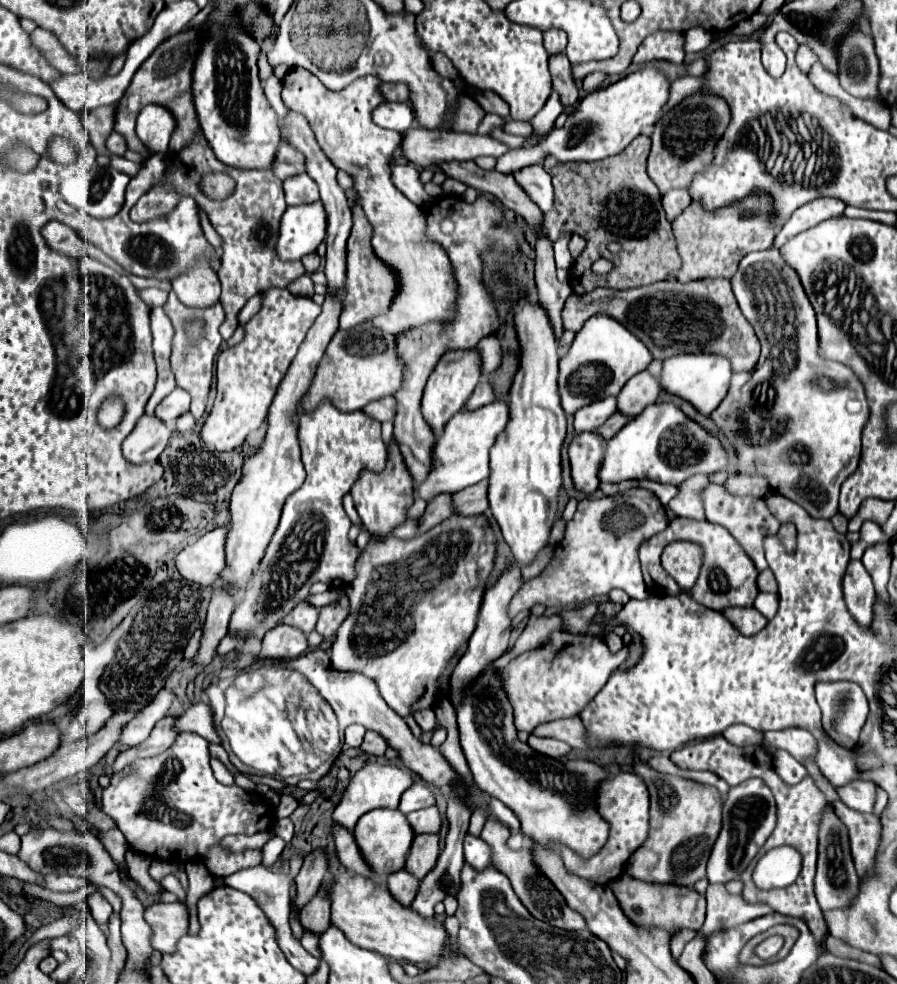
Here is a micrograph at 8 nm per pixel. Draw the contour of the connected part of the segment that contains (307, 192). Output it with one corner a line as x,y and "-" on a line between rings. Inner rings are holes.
308,174
292,176
284,180
284,192
286,192
286,204
310,204
318,200
318,188
316,182

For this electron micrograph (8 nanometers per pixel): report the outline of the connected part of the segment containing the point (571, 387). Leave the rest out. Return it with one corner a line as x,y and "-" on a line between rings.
592,316
576,334
570,350
560,358
558,390
564,412
574,414
592,402
618,396
622,386
636,372
642,372
650,362
652,354
648,348
636,340
636,336
632,336
620,322
612,320
610,316

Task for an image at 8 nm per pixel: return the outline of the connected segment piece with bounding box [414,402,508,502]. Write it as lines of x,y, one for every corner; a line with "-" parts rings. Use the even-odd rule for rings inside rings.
492,402
474,412
460,412
446,422
444,432
436,438
432,448
432,468
428,476
414,486
414,498
422,498
426,502
434,500
438,494
454,494
466,486
478,484
488,478
488,452
494,444
498,432
504,430
508,422
508,404

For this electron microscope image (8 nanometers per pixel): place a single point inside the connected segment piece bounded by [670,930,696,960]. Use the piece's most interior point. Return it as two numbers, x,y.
680,938

